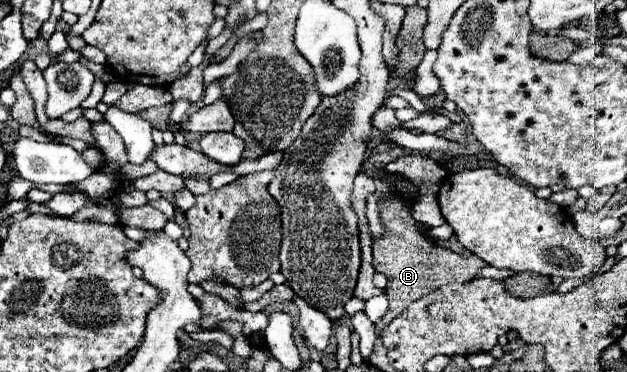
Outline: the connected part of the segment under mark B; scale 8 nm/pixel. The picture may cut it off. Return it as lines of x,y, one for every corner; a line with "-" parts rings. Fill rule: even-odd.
375,178
377,196
381,196
381,218
385,224
385,236
373,242
373,268
375,272
383,272
387,276
385,294
389,298
387,314
375,324
375,328
387,326
397,314
401,314
409,302
419,300
421,296
435,292
439,286
449,284
451,280
471,280
485,266
485,262
477,256
459,256
447,248
437,246
431,238
421,234
417,222
411,216
411,206
405,204
397,192
387,186
383,180

